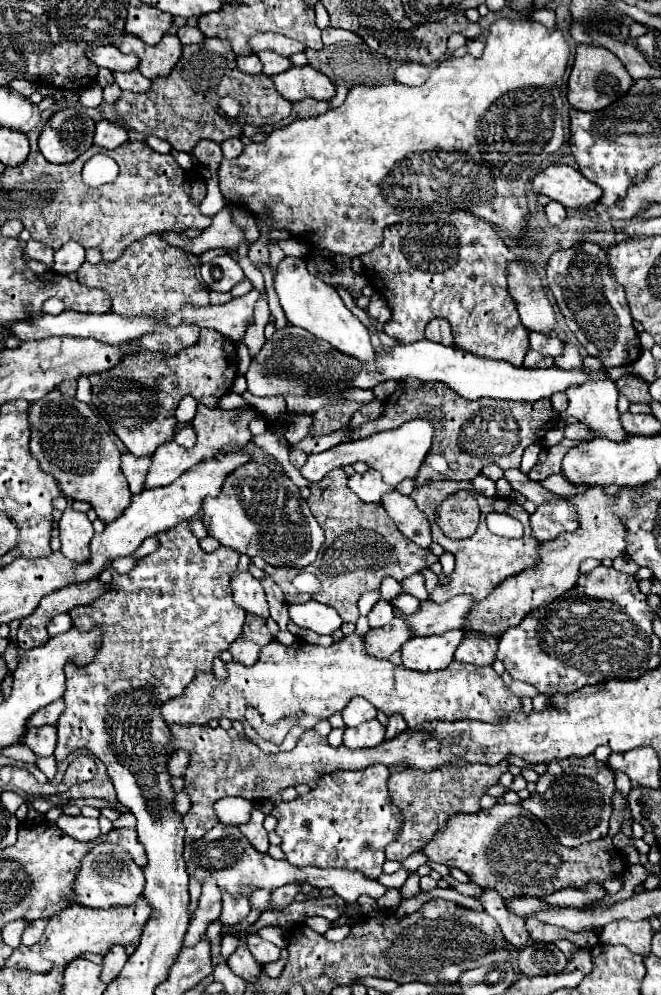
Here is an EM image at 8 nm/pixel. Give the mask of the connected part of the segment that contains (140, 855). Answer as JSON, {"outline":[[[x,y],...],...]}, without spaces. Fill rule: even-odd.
{"outline":[[[121,828],[117,830],[117,836],[115,836],[115,830],[111,830],[109,834],[103,834],[101,836],[101,842],[115,842],[115,844],[121,844],[129,854],[131,858],[135,860],[137,866],[145,866],[147,864],[147,856],[145,856],[145,848],[143,844],[137,840],[137,834],[133,828]]]}

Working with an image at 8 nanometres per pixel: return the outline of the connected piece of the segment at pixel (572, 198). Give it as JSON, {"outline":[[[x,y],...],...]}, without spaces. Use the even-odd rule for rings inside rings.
{"outline":[[[551,164],[541,170],[533,178],[533,188],[565,208],[591,206],[601,198],[601,188],[587,180],[579,168],[567,164]]]}

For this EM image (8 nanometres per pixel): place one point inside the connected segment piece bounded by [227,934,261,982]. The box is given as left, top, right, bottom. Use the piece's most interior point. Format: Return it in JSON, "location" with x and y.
{"location":[241,961]}

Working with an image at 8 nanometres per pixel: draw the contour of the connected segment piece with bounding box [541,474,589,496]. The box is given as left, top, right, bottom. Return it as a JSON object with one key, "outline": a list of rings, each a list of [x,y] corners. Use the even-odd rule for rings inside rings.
{"outline":[[[563,474],[551,476],[551,478],[547,478],[547,480],[541,482],[541,484],[543,484],[549,492],[553,492],[553,494],[557,494],[557,496],[575,496],[575,494],[579,494],[579,492],[589,490],[589,486],[585,486],[585,488],[577,488],[577,484],[569,484],[569,482],[565,480]]]}

